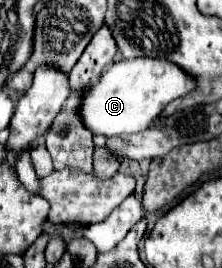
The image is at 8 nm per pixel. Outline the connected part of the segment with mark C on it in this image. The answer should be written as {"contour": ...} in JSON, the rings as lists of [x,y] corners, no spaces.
{"contour":[[[117,60],[103,72],[95,86],[87,88],[79,114],[91,132],[107,138],[121,132],[141,132],[163,112],[171,100],[187,96],[193,88],[195,82],[191,76],[167,60]]]}

